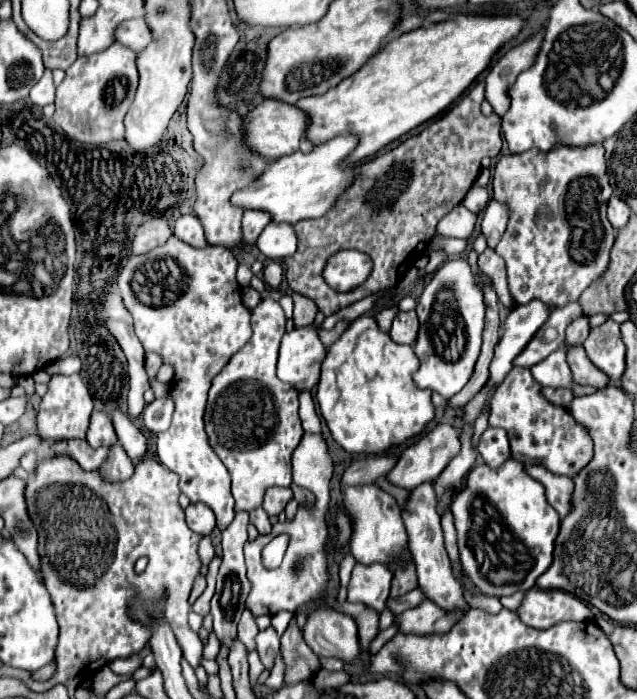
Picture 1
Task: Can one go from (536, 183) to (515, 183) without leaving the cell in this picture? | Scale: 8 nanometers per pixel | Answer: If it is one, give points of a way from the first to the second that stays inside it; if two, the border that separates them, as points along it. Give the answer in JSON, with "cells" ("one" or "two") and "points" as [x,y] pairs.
{"cells":"one","points":[[524,179]]}

